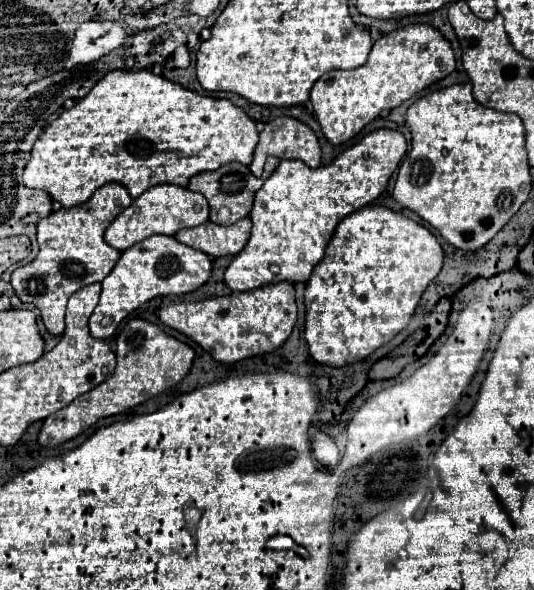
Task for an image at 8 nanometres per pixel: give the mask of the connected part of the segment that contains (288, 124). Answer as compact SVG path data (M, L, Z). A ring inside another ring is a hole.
M277 117L259 133L255 157L249 165L255 177L261 177L265 159L269 155L279 159L299 159L311 169L321 165L321 147L315 133L293 117Z

